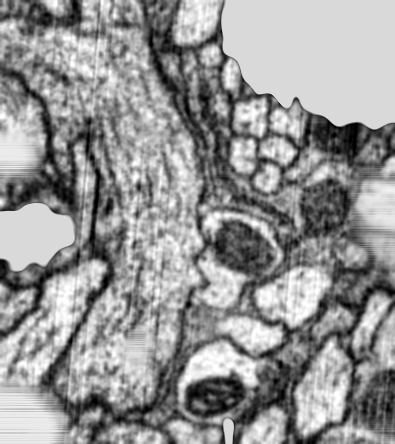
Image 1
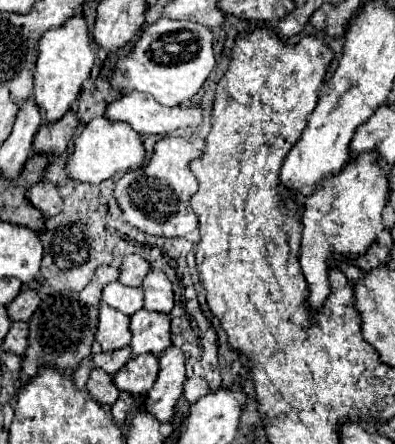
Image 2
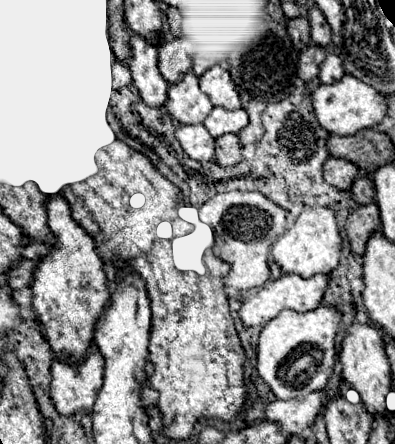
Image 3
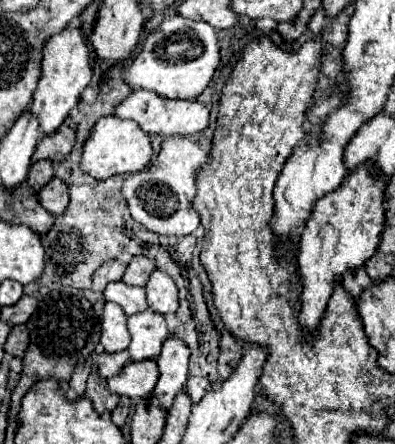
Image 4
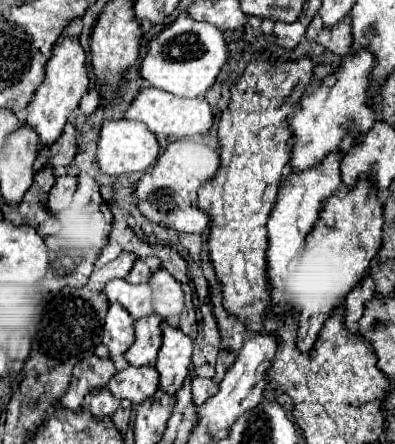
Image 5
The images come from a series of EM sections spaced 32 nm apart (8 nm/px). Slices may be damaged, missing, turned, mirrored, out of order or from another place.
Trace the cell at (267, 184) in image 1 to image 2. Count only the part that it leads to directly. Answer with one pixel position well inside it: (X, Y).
(134, 268)

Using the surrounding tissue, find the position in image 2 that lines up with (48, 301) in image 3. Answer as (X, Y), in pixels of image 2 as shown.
(366, 225)

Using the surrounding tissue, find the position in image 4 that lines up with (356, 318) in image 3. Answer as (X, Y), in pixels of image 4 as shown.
(105, 61)

